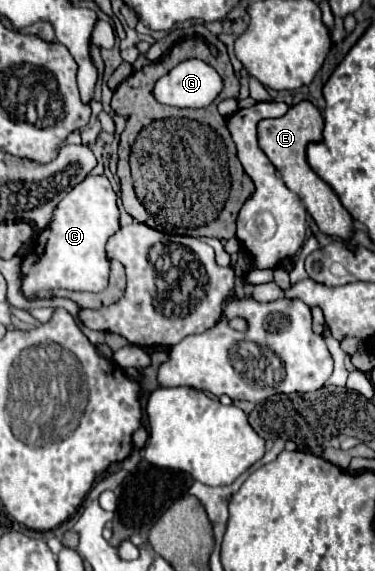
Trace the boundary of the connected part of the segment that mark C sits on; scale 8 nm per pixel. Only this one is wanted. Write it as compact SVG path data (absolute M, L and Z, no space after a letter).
M88 174L76 184L54 210L52 222L36 238L34 250L22 260L22 292L34 298L38 290L72 290L72 292L102 292L108 286L108 268L104 244L118 230L116 192L106 176Z

